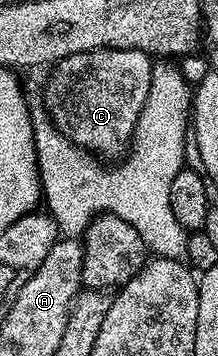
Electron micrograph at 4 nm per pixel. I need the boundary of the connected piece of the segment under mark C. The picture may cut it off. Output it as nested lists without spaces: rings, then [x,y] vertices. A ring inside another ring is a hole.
[[[110,47],[87,53],[75,53],[71,57],[61,59],[48,72],[49,80],[45,83],[45,107],[53,118],[52,126],[59,133],[63,133],[65,139],[71,140],[74,147],[90,152],[105,161],[120,160],[128,152],[129,144],[133,142],[139,113],[151,89],[151,73],[154,66],[154,60],[141,51]]]

